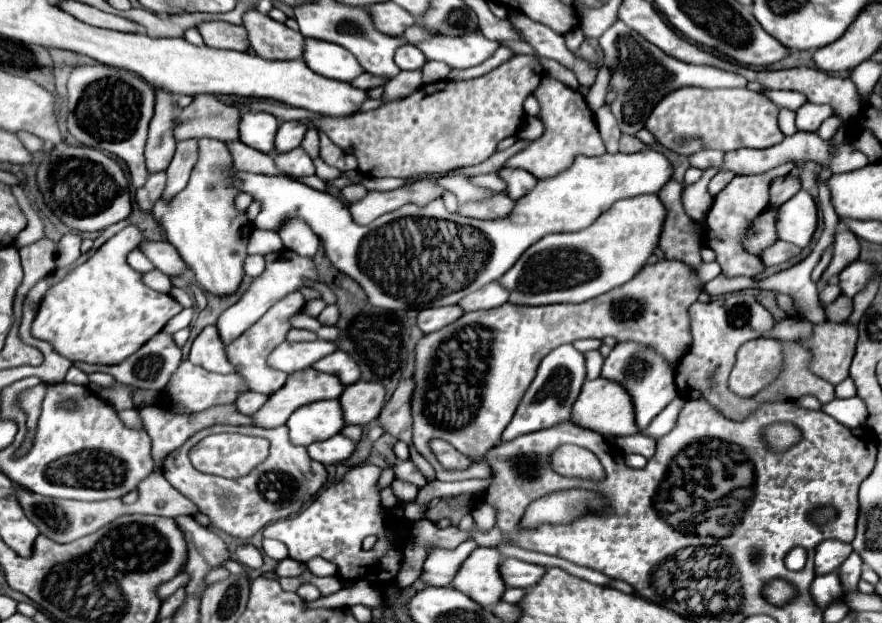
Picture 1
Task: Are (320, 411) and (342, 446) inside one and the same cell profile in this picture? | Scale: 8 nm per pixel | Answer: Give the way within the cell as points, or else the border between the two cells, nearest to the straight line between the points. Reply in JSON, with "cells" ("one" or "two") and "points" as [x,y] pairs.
{"cells":"two","points":[[307,448],[310,445],[313,445],[314,443],[326,441],[326,439],[330,440],[330,437],[334,437],[334,435],[339,435],[342,432]]}

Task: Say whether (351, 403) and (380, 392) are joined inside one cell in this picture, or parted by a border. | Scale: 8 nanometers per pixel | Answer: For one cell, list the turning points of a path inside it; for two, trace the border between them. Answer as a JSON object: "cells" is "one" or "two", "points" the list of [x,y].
{"cells":"one","points":[[368,394]]}

